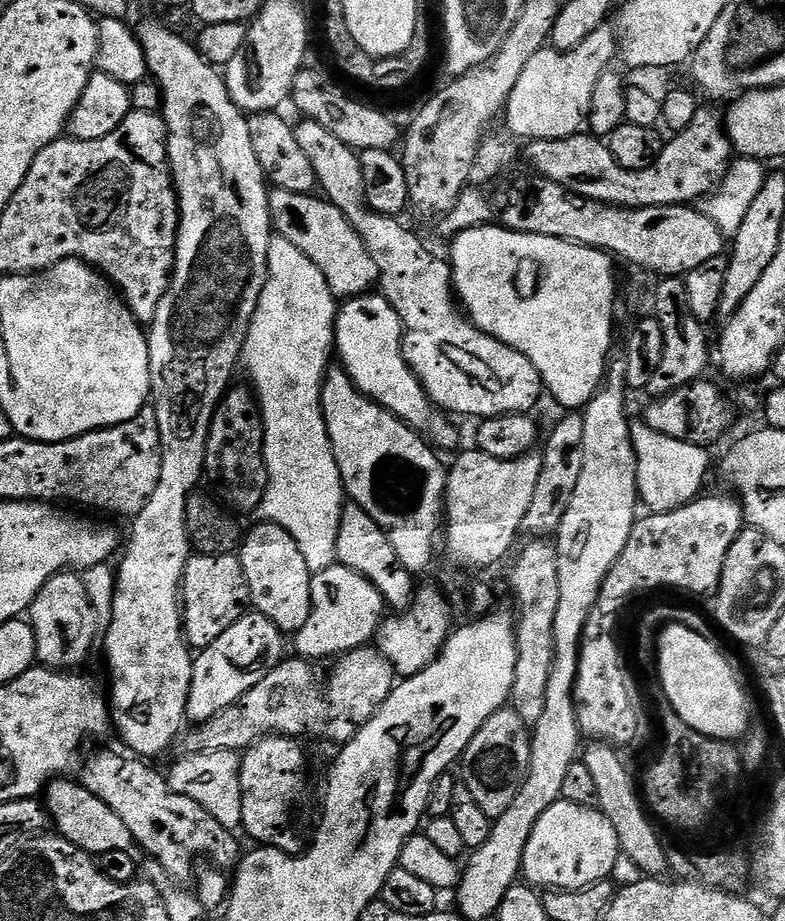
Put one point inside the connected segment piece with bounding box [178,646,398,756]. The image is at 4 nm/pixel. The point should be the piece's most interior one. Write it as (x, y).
(290, 701)

